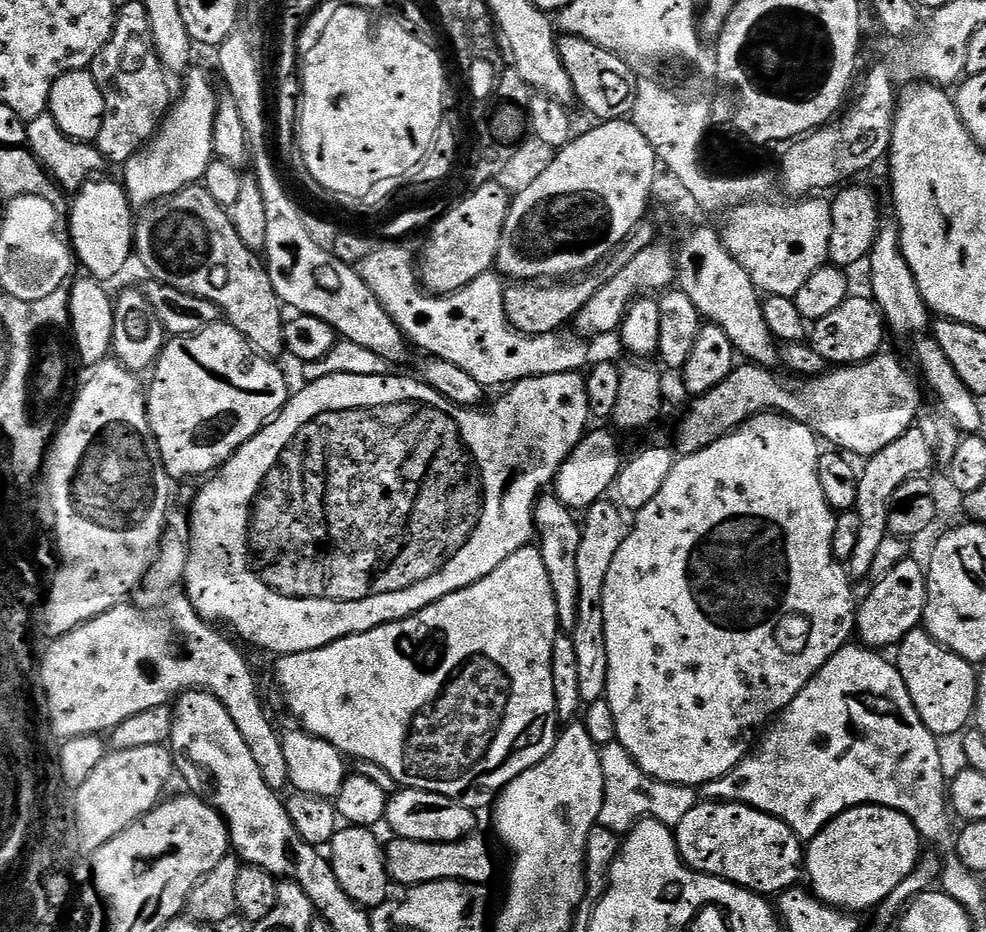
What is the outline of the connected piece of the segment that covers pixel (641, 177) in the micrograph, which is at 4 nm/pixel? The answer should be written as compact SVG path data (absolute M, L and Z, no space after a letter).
M631 119L622 120L606 120L595 125L589 132L573 135L564 148L559 149L552 158L552 161L542 171L541 176L534 179L530 185L526 186L526 190L522 190L514 196L513 204L506 229L504 231L504 241L498 254L495 267L498 269L501 277L507 278L512 282L556 282L561 278L576 278L581 274L588 274L595 264L602 265L609 259L616 249L622 247L632 232L635 231L641 220L649 215L649 202L653 199L652 187L654 186L655 176L658 171L658 161L654 152L654 147L650 146L646 135L632 123Z

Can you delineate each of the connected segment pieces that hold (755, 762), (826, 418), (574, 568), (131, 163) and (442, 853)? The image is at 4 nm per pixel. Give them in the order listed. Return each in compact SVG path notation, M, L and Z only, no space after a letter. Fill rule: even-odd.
M867 646L852 647L839 648L828 659L826 666L822 666L822 670L818 670L816 677L788 703L788 707L779 716L775 717L774 723L763 733L763 736L765 735L764 741L762 741L762 736L755 751L745 756L744 761L733 772L727 772L722 778L712 780L709 784L703 785L703 795L708 795L705 797L712 802L745 804L751 808L762 810L766 814L786 822L786 826L790 826L796 832L796 835L800 837L801 841L804 842L812 841L828 823L834 818L841 816L844 812L848 812L852 808L861 808L864 804L877 804L883 808L893 808L909 816L914 822L916 829L920 831L921 837L927 843L929 840L930 843L937 844L937 849L955 849L958 836L955 831L952 833L954 816L950 811L950 784L947 779L944 781L944 756L940 753L941 741L930 730L926 730L926 726L910 698L910 690L906 690L906 682L902 682L902 674L896 669L895 663L891 659L883 660L880 657L883 655L879 651Z
M881 354L865 364L840 366L825 375L811 378L793 378L788 374L779 376L778 373L779 371L770 368L761 368L759 364L744 362L732 371L726 382L718 382L718 386L714 386L714 390L710 390L705 396L695 397L691 401L692 409L689 410L688 417L680 428L679 451L687 454L708 448L715 440L720 440L723 436L728 436L741 428L753 416L775 412L806 425L821 441L829 440L832 443L829 445L833 449L851 454L853 457L871 458L896 439L902 438L917 423L915 420L920 412L921 381L919 379L916 381L908 373L907 366L896 356Z
M544 494L536 503L536 536L540 553L546 562L546 570L550 574L550 582L554 586L554 600L561 629L571 634L576 630L580 610L578 550L584 537L581 521L577 513L564 505L555 494Z
M199 66L190 68L185 76L187 76L186 86L181 98L179 95L159 132L152 138L149 147L128 159L123 165L122 183L135 209L154 206L174 193L199 183L205 177L207 168L214 161L215 124L220 109L220 101L218 102L218 94L214 88L214 78L208 69L199 68Z
M473 834L466 837L464 840L459 840L458 842L446 842L445 844L439 844L438 842L418 842L417 840L402 840L399 838L393 839L393 844L390 843L386 848L386 859L388 862L388 871L390 873L391 879L396 880L400 884L408 884L407 886L415 886L417 884L429 884L430 882L442 882L443 880L463 880L465 884L483 884L487 885L488 880L492 880L496 876L496 856L492 853L492 848L487 844L486 841L480 837L480 834Z

